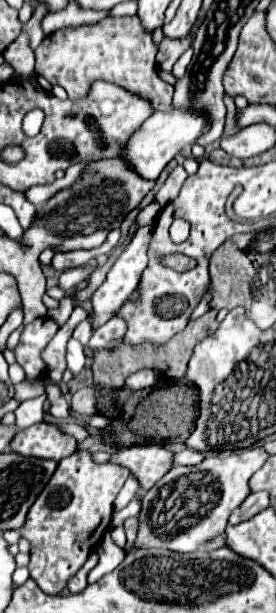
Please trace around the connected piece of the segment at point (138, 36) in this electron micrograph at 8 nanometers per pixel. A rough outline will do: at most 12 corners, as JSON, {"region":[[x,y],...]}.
{"region":[[139,17],[43,40],[35,72],[81,97],[97,79],[173,103]]}

